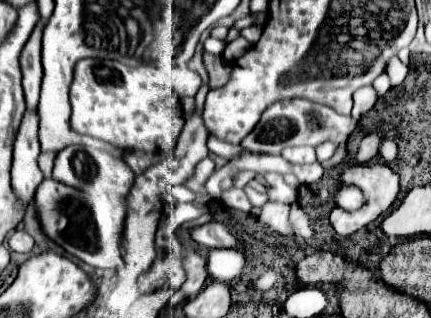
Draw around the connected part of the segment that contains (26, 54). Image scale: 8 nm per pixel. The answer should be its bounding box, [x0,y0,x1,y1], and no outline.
[21,23,43,111]

